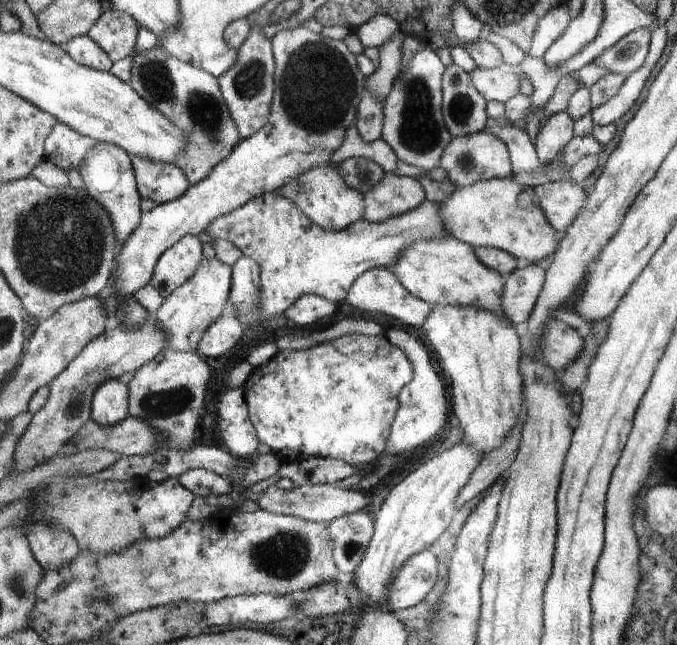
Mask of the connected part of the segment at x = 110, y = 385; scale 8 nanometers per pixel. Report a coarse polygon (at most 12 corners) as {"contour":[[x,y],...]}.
{"contour":[[128,381],[97,388],[92,419],[115,426],[129,418]]}

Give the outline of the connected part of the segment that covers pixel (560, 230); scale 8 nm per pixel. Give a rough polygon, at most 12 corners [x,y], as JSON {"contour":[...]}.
{"contour":[[571,181],[534,187],[545,220],[560,237],[587,192]]}

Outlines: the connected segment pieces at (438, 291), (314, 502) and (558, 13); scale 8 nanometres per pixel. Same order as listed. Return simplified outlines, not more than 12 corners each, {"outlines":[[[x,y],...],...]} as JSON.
{"outlines":[[[419,240],[392,271],[432,307],[503,318],[505,277],[457,240]],[[273,483],[256,502],[278,515],[327,524],[370,511],[357,489]],[[561,4],[541,16],[529,57],[542,58],[564,33],[569,8]]]}

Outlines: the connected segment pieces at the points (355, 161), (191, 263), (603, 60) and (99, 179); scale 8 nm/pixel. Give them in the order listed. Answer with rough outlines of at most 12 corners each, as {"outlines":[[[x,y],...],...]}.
{"outlines":[[[366,158],[339,165],[345,184],[362,195],[379,184],[386,172]],[[185,236],[157,262],[150,282],[165,299],[195,276],[207,247]],[[637,28],[593,60],[627,78],[641,68],[650,33]],[[95,143],[81,164],[113,220],[117,252],[142,221],[131,156]]]}

